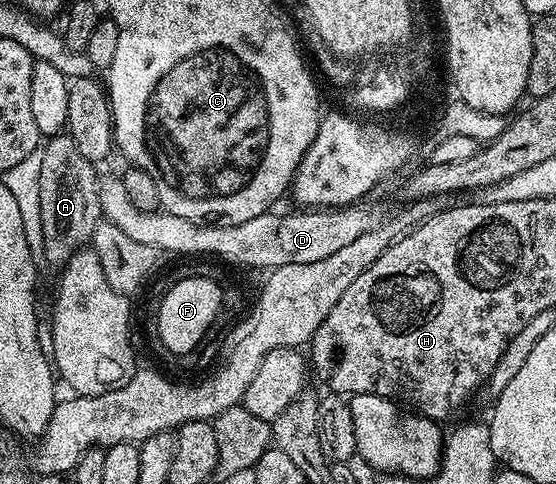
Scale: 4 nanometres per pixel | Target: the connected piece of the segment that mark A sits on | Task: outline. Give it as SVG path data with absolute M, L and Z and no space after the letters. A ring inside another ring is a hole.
M70 133L50 135L42 143L41 172L40 172L40 202L41 202L41 232L43 233L43 259L56 268L66 266L67 261L90 243L95 226L103 218L101 196L99 195L100 175L95 175L96 163L85 160L80 149L72 140Z

